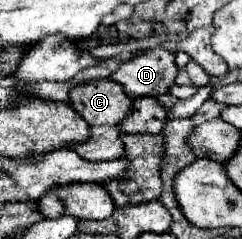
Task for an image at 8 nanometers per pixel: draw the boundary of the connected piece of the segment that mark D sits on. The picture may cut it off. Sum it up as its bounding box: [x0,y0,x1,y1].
[112,46,176,98]

